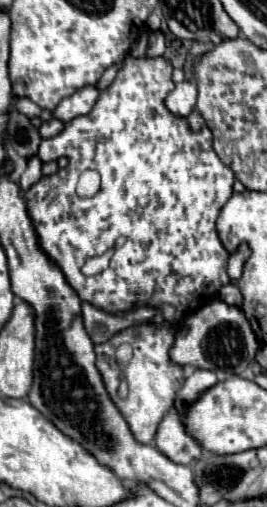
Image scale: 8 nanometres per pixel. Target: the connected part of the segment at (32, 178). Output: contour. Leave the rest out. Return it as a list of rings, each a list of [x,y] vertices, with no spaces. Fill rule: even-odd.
[[[33,156],[33,158],[29,158],[29,162],[27,162],[27,170],[23,172],[23,182],[21,182],[21,186],[23,186],[23,192],[27,192],[39,178],[41,178],[41,160],[37,158],[37,156]]]

